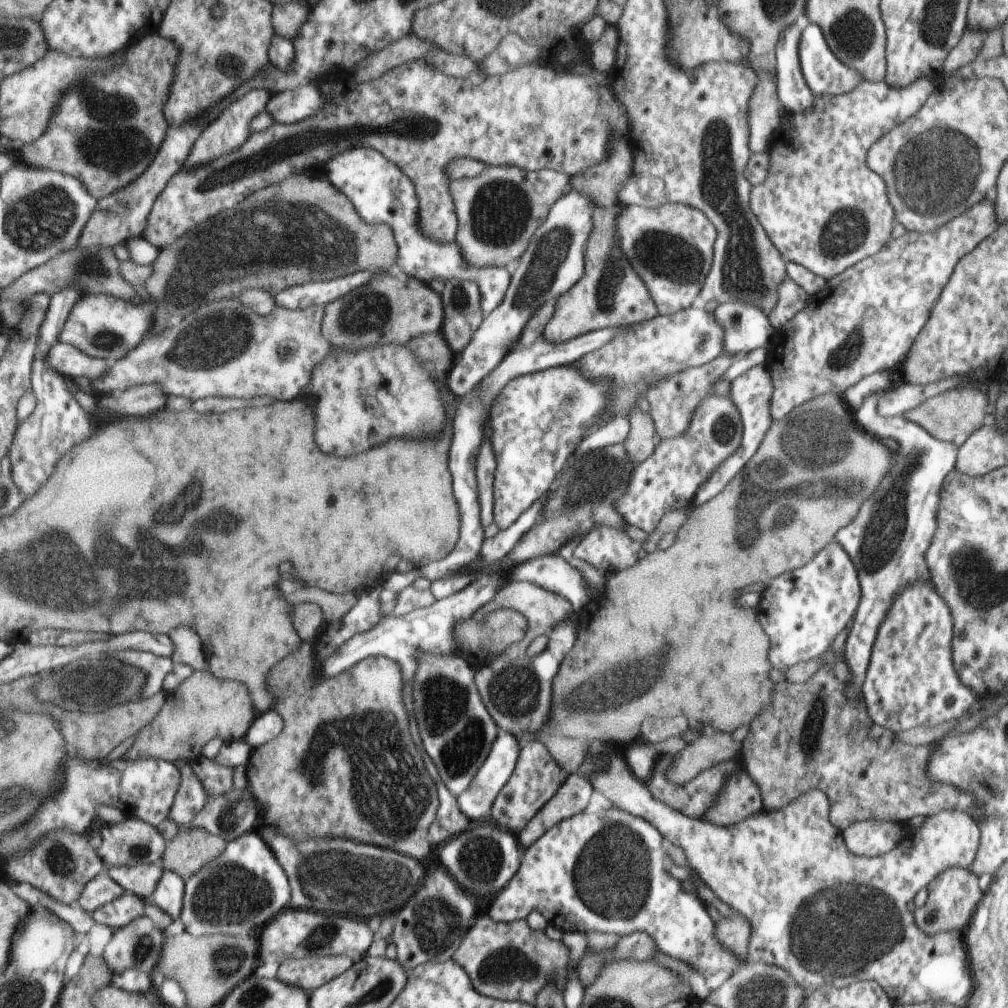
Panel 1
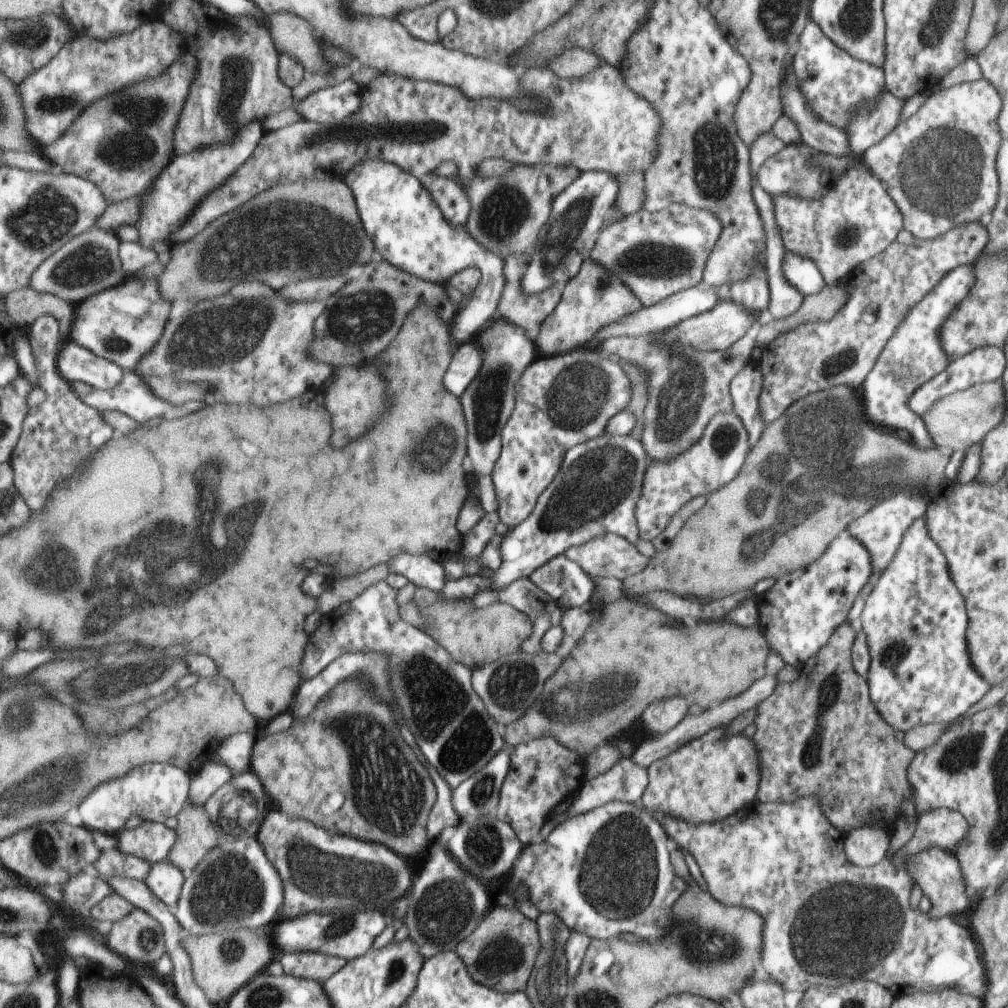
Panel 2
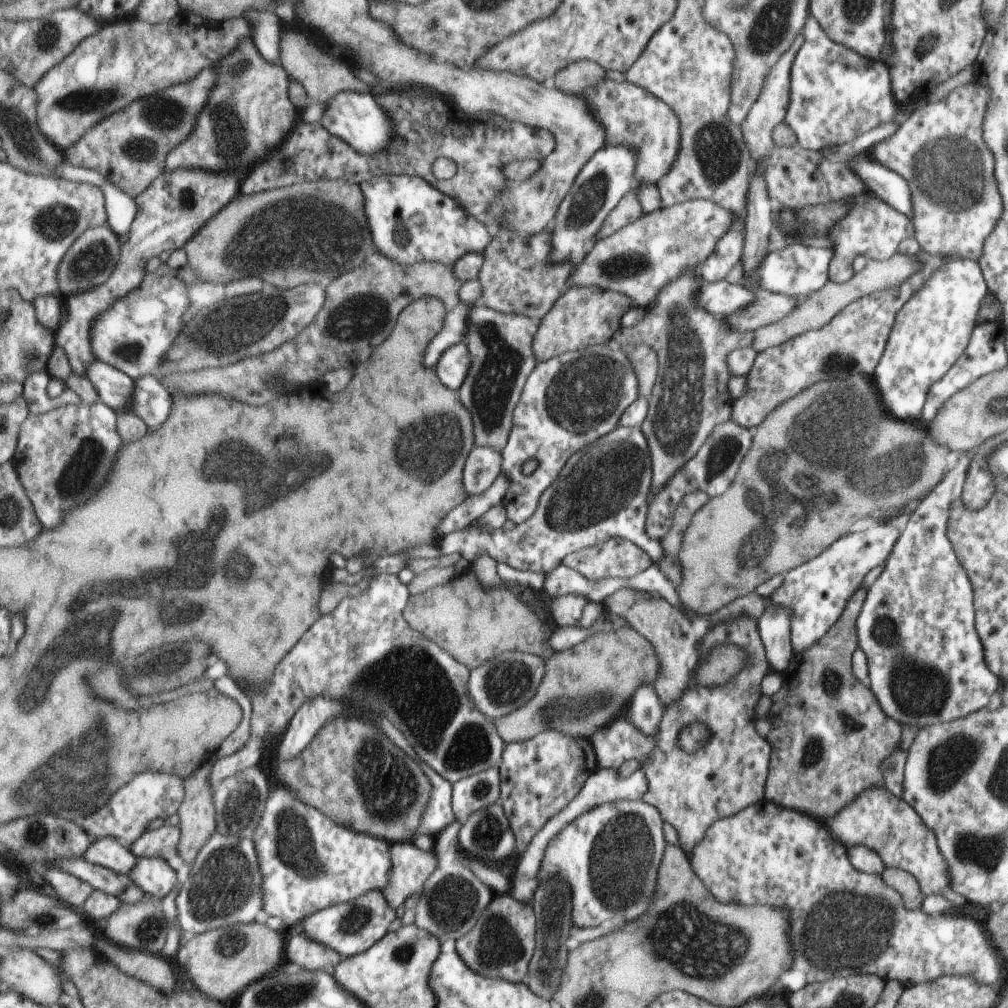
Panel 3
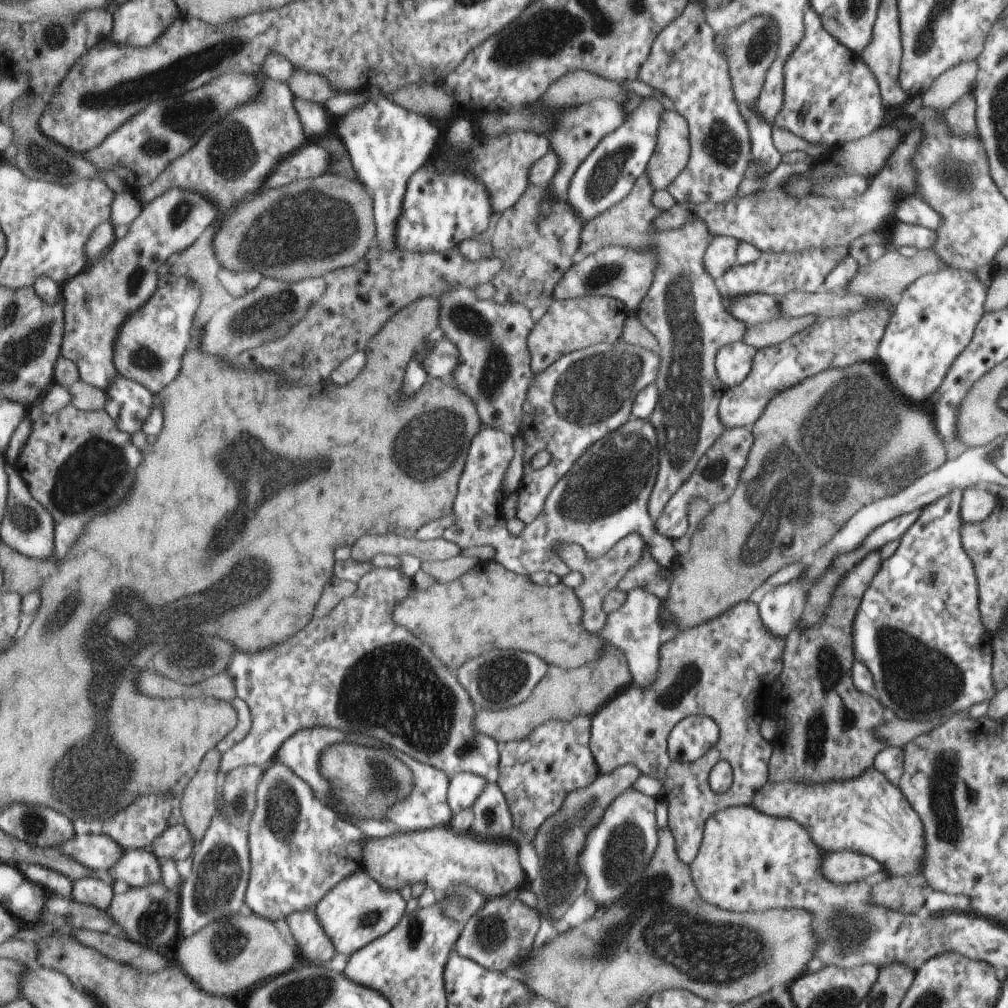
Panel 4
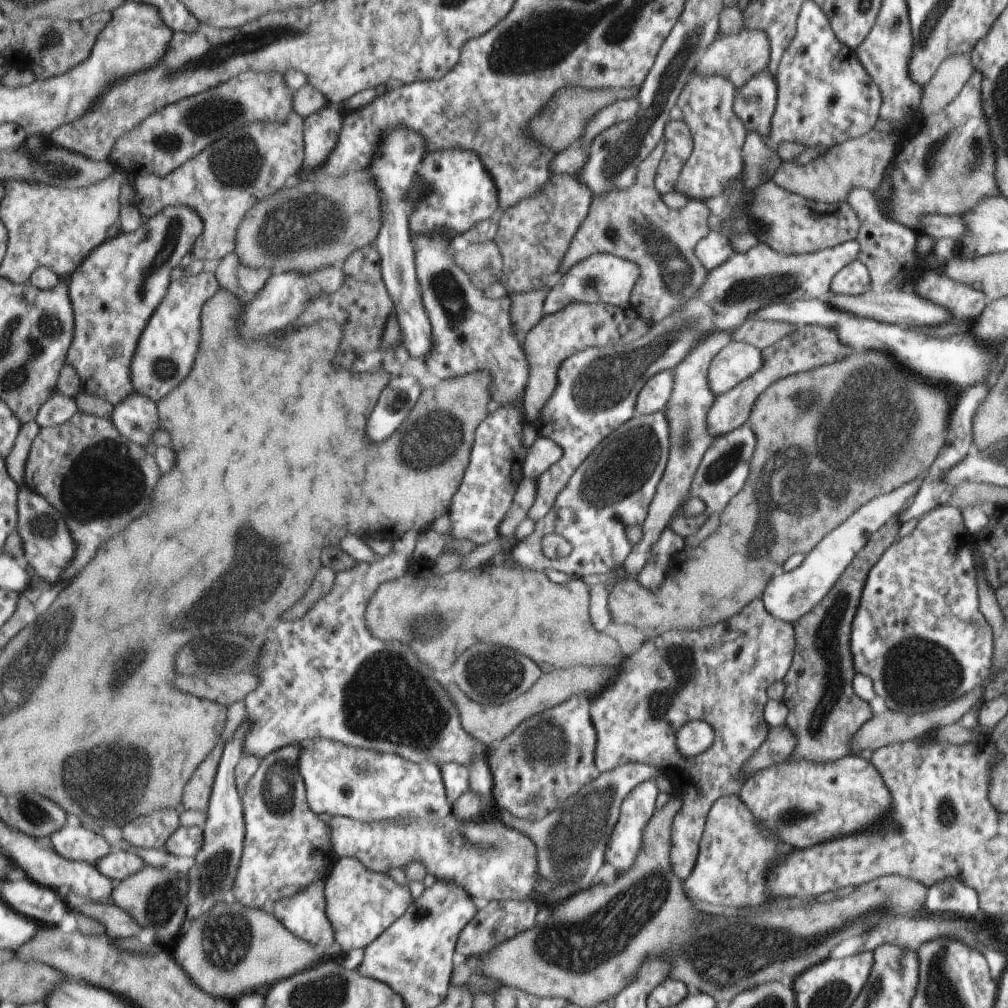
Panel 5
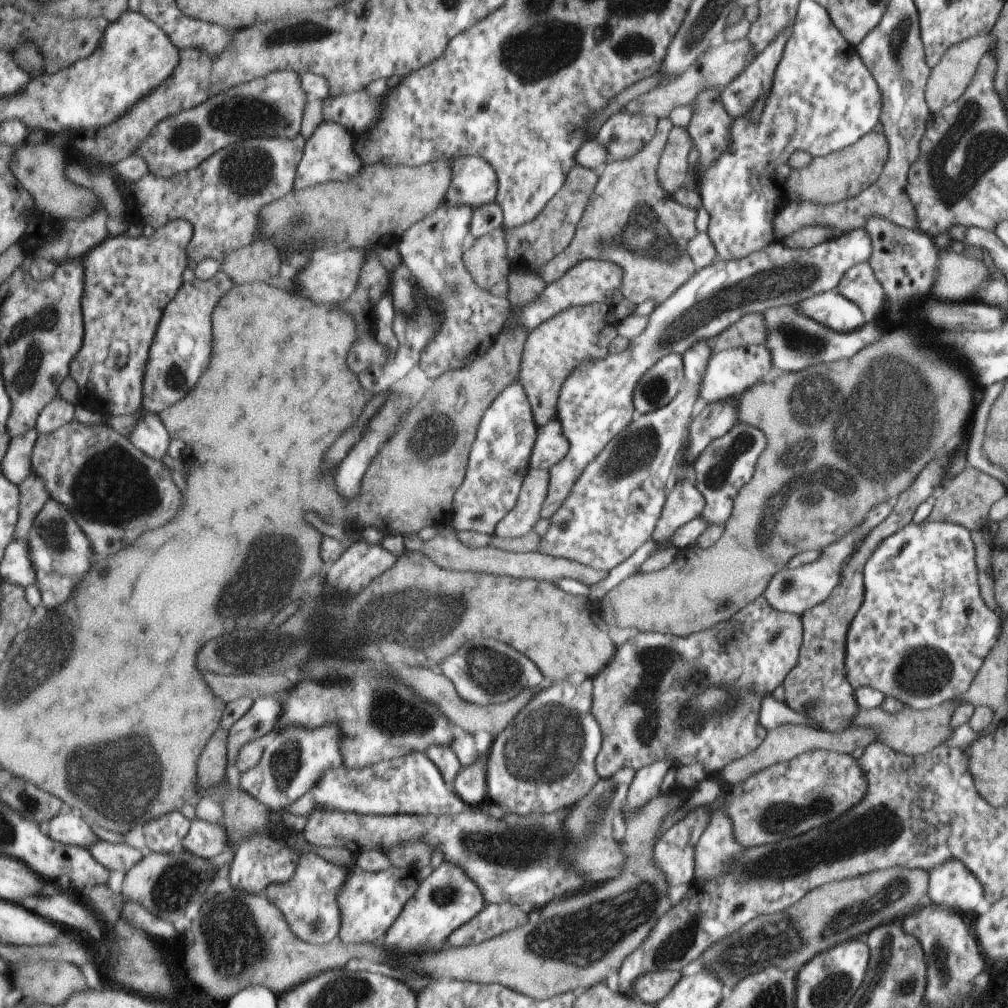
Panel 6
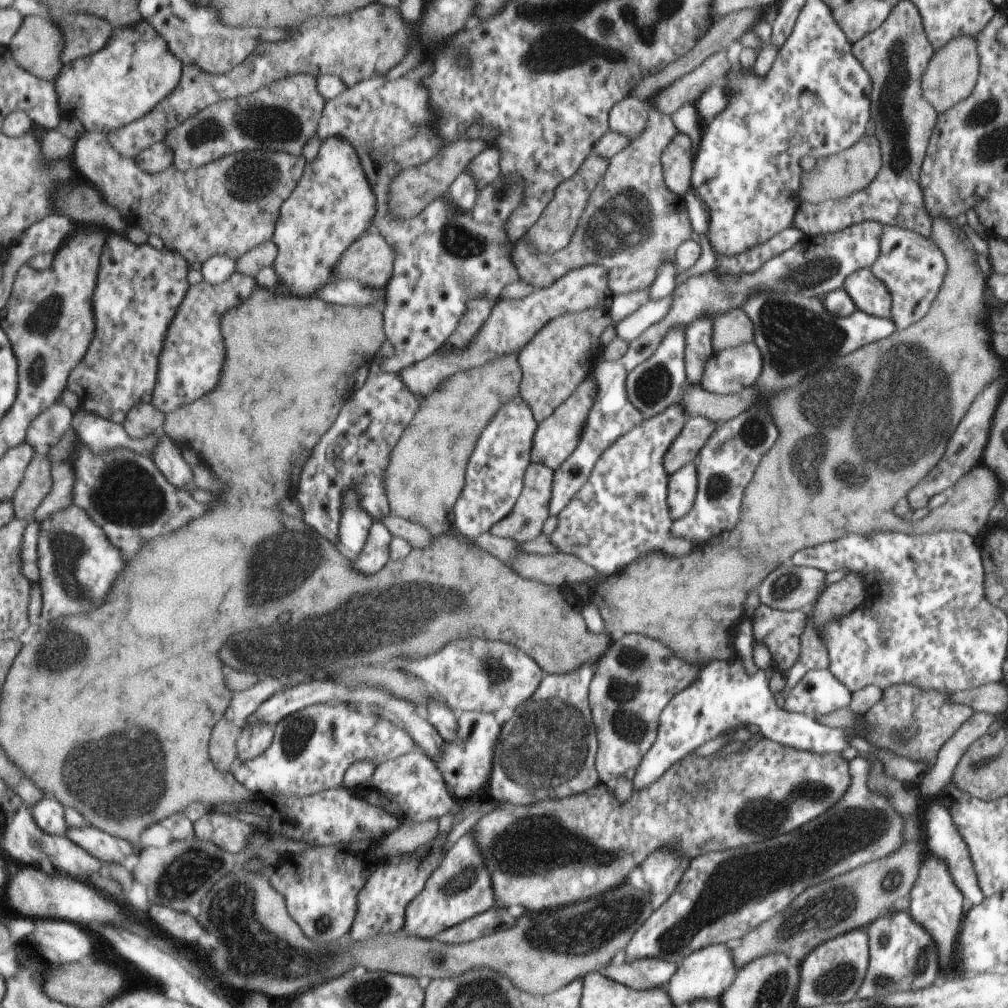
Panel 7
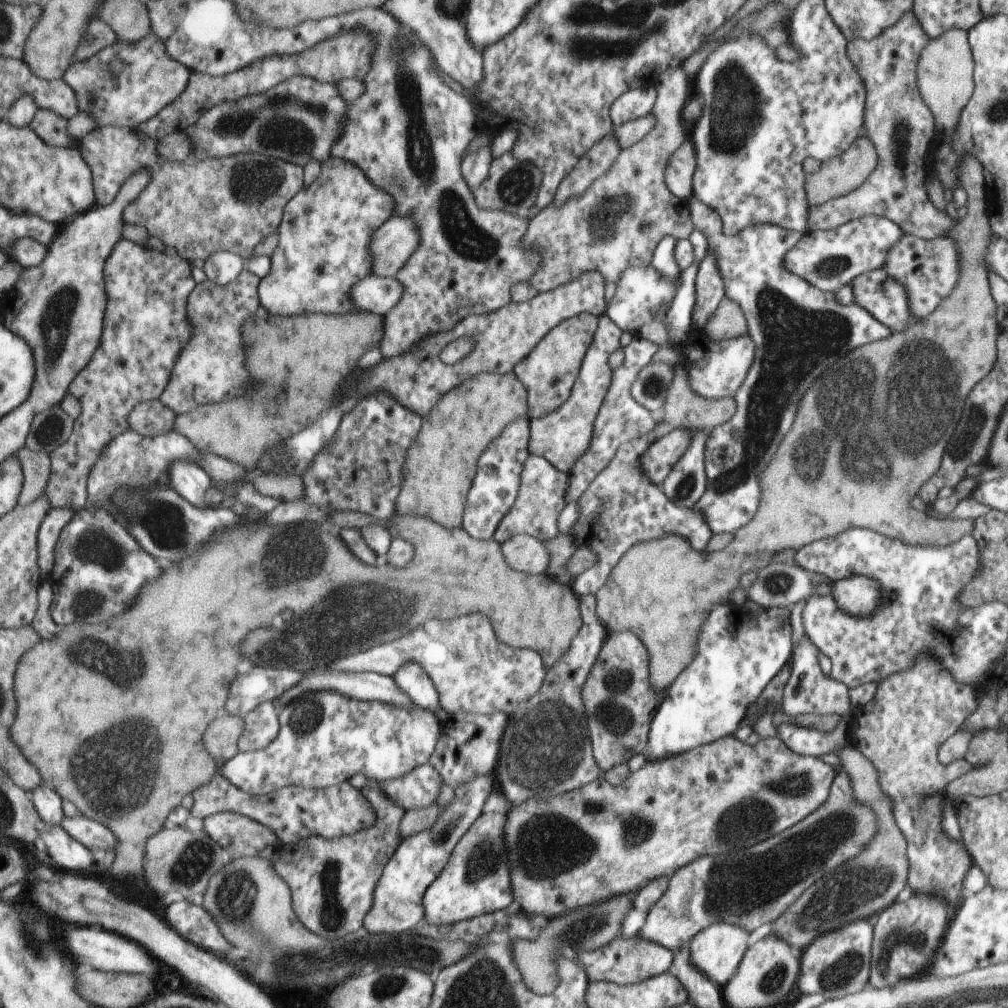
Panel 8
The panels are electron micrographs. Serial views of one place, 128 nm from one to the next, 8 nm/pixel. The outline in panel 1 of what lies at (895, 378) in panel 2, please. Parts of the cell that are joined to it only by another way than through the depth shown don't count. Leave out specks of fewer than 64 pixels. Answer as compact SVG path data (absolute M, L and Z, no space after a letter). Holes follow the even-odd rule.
M883 391L875 392L869 395L863 404L854 413L856 420L865 428L865 432L869 436L877 438L882 443L890 443L894 452L894 463L890 464L889 471L879 480L877 488L871 495L867 496L860 506L856 517L836 533L833 538L835 543L839 543L849 554L855 568L856 574L861 574L861 590L865 590L865 594L861 594L861 610L857 610L856 616L853 617L853 626L848 626L848 633L844 640L844 662L851 670L851 676L860 684L862 698L867 704L867 712L877 726L890 730L893 734L899 731L909 730L915 727L934 727L943 723L951 723L959 721L963 715L968 713L971 703L979 699L975 691L969 690L963 683L959 682L957 673L954 671L951 654L951 637L952 637L952 618L945 601L936 593L934 587L930 584L930 574L928 573L926 562L924 561L924 552L927 550L932 536L936 531L936 512L938 509L938 494L941 483L945 475L956 464L956 452L958 446L944 441L937 440L928 434L928 432L917 426L917 423L909 422L901 416L889 417L881 416L877 412L877 398L883 397Z

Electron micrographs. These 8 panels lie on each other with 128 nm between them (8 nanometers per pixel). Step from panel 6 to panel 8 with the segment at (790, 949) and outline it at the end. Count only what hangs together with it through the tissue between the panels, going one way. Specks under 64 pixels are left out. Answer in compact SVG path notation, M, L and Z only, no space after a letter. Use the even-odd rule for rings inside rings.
M845 746L834 754L841 762L837 771L843 769L851 779L853 798L858 803L869 805L876 814L876 835L856 857L808 886L791 908L774 920L770 932L799 952L817 936L841 928L855 919L876 916L883 906L889 906L897 898L907 878L907 842L893 818L891 798L880 789L876 768L853 746Z

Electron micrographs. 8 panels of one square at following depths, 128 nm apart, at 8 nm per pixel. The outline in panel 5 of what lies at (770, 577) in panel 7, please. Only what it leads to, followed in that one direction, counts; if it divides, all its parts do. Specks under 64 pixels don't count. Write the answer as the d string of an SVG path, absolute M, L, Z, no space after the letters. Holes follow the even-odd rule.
M920 480L905 483L903 486L893 489L891 492L877 495L877 498L869 499L859 509L856 509L845 522L841 522L835 529L830 530L819 545L814 546L804 555L802 563L783 574L776 576L773 582L765 586L764 609L768 613L786 623L799 620L809 610L813 609L829 593L832 586L839 580L845 568L852 562L857 552L864 548L868 538L876 533L891 517L896 517L916 496L920 489Z

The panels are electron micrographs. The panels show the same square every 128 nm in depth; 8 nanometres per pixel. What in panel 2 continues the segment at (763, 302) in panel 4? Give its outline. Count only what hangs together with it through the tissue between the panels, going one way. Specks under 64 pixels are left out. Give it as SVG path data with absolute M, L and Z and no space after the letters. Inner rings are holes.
M699 282L699 284L695 285L693 288L672 294L671 297L664 298L663 301L659 301L656 305L641 307L637 312L621 317L619 321L609 324L601 329L600 332L592 338L592 341L585 343L581 348L598 348L604 340L611 337L640 337L649 335L650 333L659 333L667 327L674 325L677 321L681 322L681 320L685 320L686 318L709 310L717 303L719 303L719 301L717 301L715 289L703 286L701 282Z

